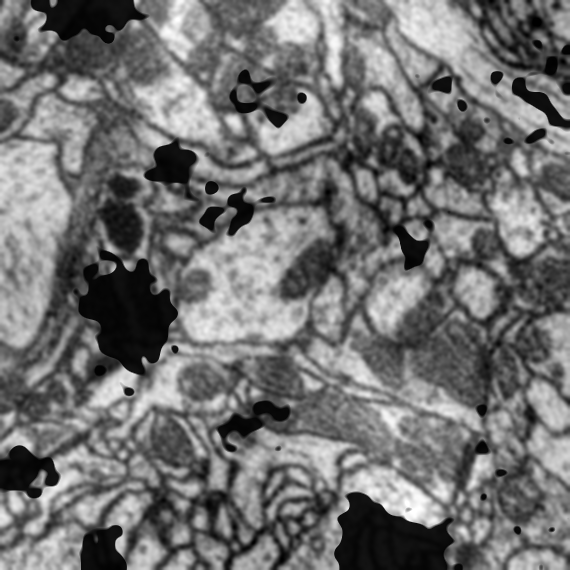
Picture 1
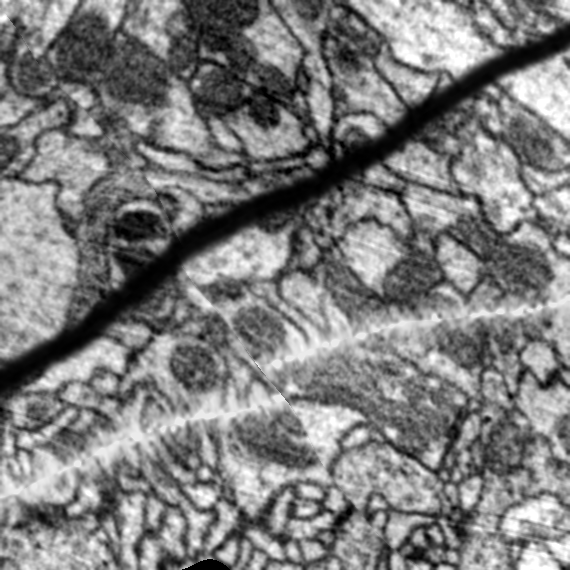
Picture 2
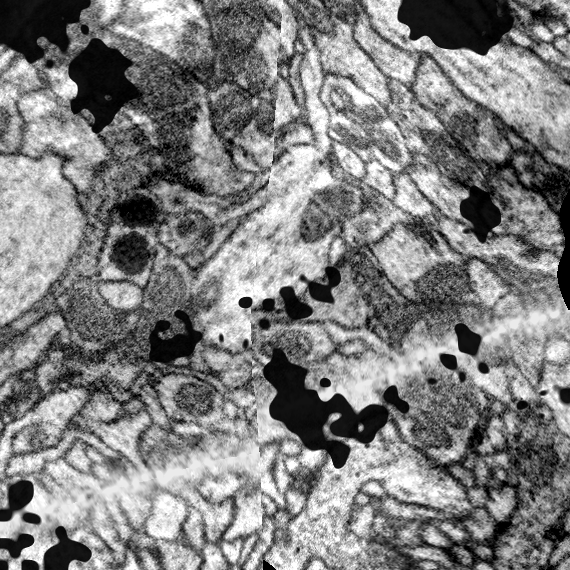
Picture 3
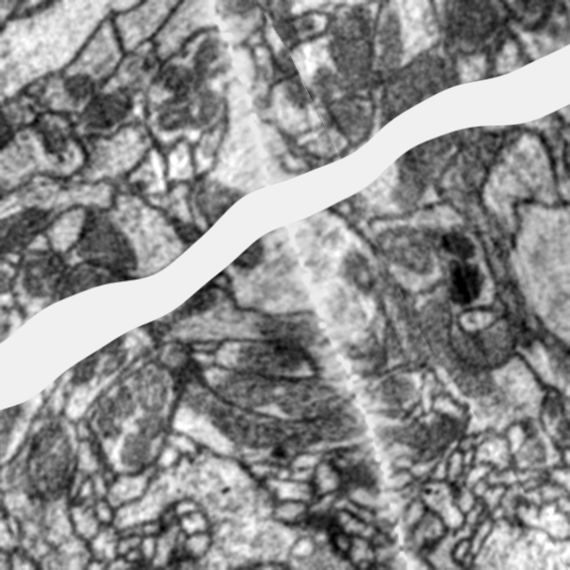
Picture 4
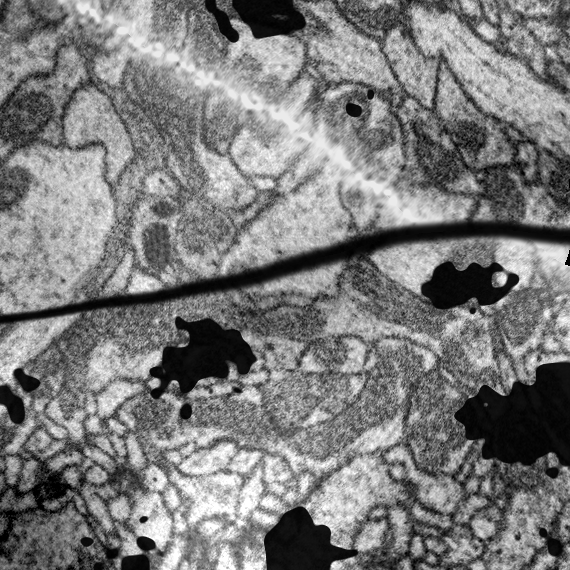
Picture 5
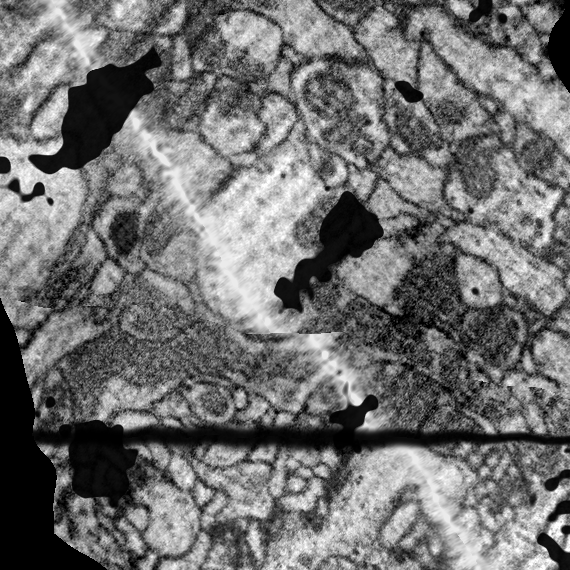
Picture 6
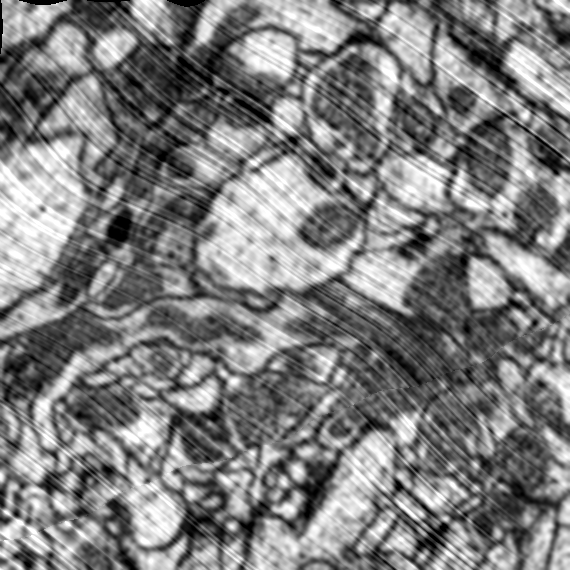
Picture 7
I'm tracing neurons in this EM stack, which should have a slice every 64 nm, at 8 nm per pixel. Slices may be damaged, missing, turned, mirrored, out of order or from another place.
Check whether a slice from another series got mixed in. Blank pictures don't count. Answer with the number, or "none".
none

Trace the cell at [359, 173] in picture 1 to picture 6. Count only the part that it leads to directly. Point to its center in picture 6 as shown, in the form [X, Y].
[331, 167]

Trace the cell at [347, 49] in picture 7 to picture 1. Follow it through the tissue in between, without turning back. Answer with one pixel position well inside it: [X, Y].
[379, 137]

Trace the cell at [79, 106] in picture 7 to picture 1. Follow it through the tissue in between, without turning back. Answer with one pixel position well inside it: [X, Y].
[71, 123]

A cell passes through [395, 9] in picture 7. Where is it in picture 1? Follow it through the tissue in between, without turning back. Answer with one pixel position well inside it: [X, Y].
[418, 68]

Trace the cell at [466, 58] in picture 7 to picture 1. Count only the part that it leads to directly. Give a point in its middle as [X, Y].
[480, 128]

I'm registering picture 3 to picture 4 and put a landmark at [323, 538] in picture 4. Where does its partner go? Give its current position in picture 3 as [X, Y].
[275, 532]

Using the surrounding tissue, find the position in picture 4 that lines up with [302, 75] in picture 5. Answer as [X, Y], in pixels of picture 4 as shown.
[262, 44]

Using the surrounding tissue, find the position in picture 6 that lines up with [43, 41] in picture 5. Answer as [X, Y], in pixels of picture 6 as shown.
[15, 42]

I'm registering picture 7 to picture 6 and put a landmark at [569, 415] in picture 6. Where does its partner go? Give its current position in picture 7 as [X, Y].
[555, 410]

